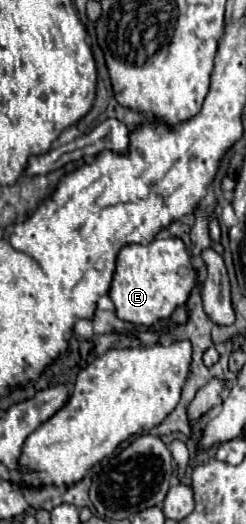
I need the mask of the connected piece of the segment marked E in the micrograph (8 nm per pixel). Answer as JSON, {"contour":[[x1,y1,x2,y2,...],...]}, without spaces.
{"contour":[[159,238,147,246,127,244,121,248,109,296,121,320,149,328,159,320,167,320,179,306,185,306,193,286,195,270,185,244,179,238]]}

